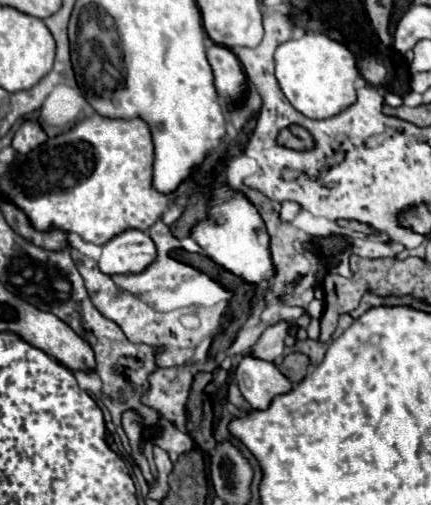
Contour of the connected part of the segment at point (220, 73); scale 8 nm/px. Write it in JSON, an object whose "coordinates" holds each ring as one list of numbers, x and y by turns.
{"coordinates":[[211,44,207,48,207,60,213,68,217,90,229,100,235,102,245,92,245,72,239,64,239,58,227,48,219,44]]}

